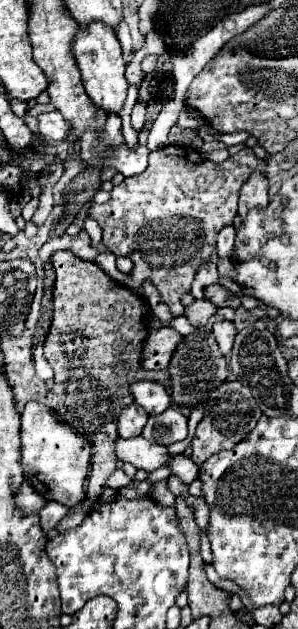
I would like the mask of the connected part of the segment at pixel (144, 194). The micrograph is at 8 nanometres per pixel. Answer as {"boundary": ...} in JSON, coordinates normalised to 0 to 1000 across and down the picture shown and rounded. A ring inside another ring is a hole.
{"boundary":[[[550,232],[503,242],[497,267],[477,277],[383,296],[356,324],[309,324],[295,343],[336,356],[369,401],[430,407],[450,417],[423,455],[477,471],[470,452],[503,442],[577,499],[604,502],[617,499],[604,474],[638,464],[664,426],[705,417],[732,369],[792,347],[812,293],[846,273],[893,277],[893,267],[893,254],[859,251],[832,234],[779,245],[758,258],[718,261],[651,235]]]}

